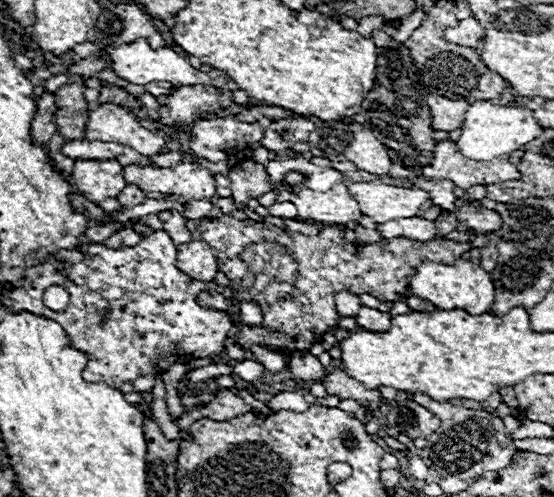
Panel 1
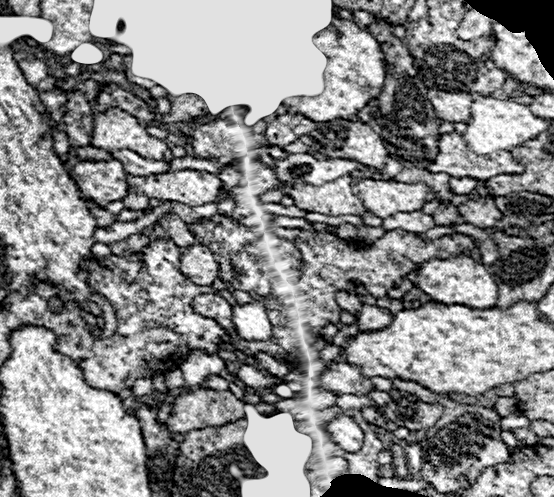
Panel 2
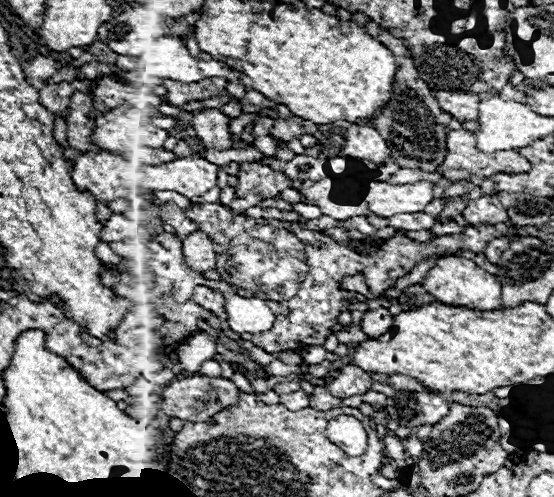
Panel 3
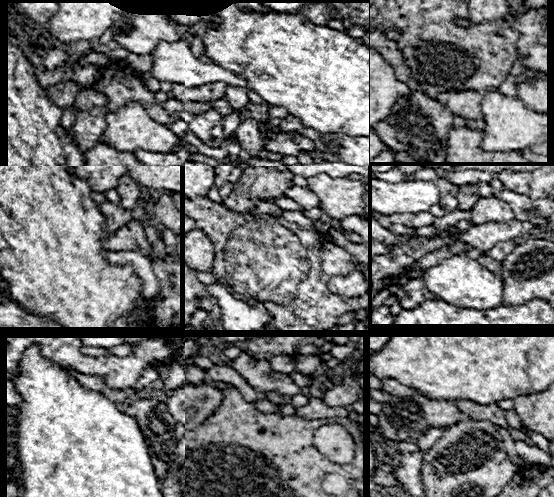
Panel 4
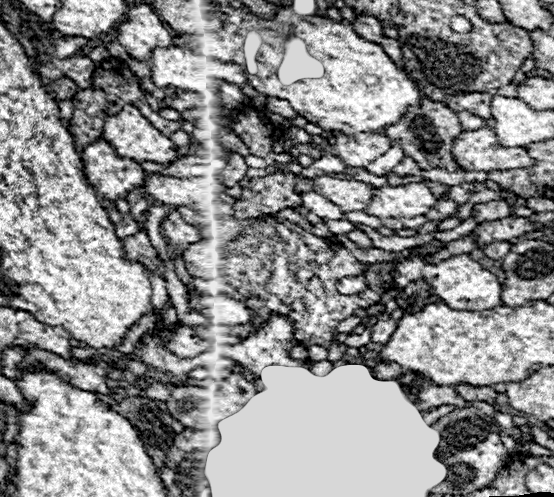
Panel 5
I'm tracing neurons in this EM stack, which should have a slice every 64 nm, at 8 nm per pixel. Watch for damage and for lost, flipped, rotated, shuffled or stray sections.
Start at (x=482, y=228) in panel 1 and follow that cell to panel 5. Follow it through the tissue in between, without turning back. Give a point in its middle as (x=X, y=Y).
(x=491, y=212)

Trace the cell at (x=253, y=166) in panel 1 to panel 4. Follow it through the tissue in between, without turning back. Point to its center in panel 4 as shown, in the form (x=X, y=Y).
(x=258, y=182)

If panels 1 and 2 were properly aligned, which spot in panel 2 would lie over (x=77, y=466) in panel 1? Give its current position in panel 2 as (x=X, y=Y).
(x=78, y=471)

